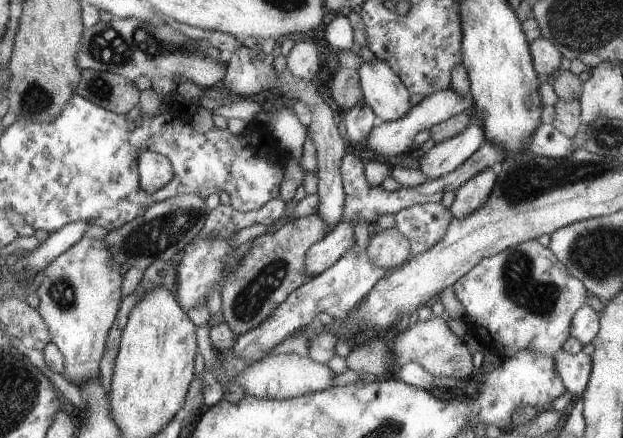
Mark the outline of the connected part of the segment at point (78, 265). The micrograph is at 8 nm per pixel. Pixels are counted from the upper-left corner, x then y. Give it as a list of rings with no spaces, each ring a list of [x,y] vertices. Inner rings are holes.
[[[85,235],[69,250],[60,254],[40,273],[37,310],[55,343],[64,353],[67,381],[81,384],[100,374],[100,364],[107,348],[108,332],[119,317],[121,304],[121,265],[103,239]]]

